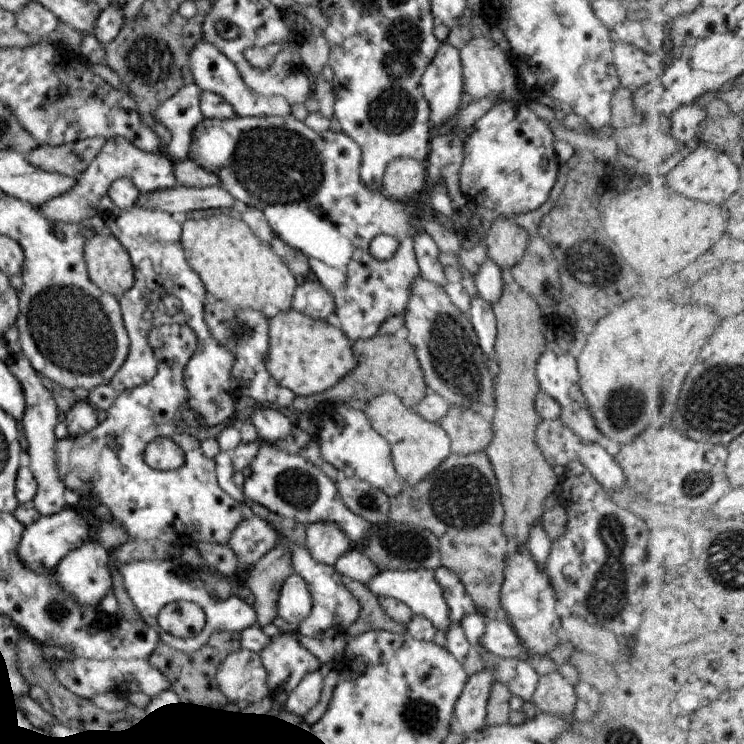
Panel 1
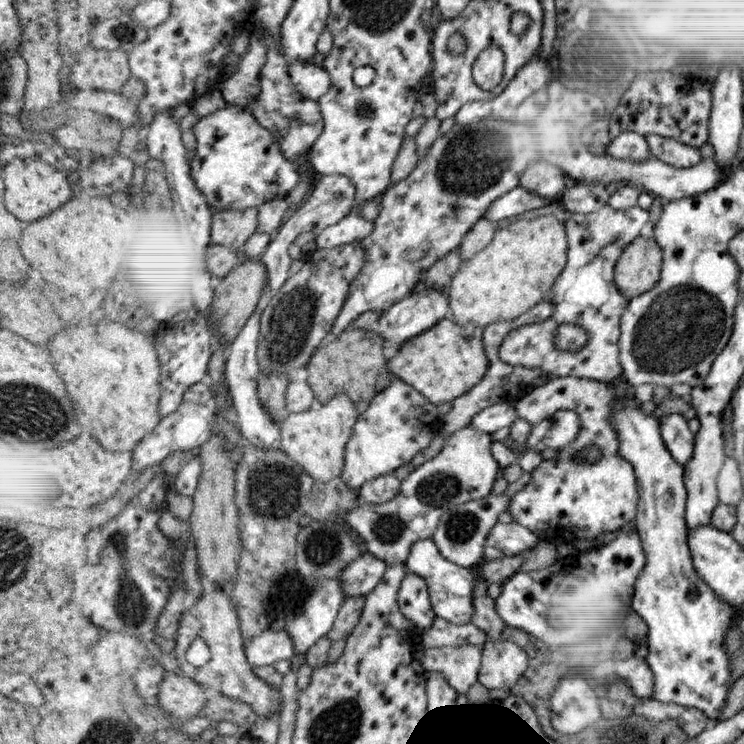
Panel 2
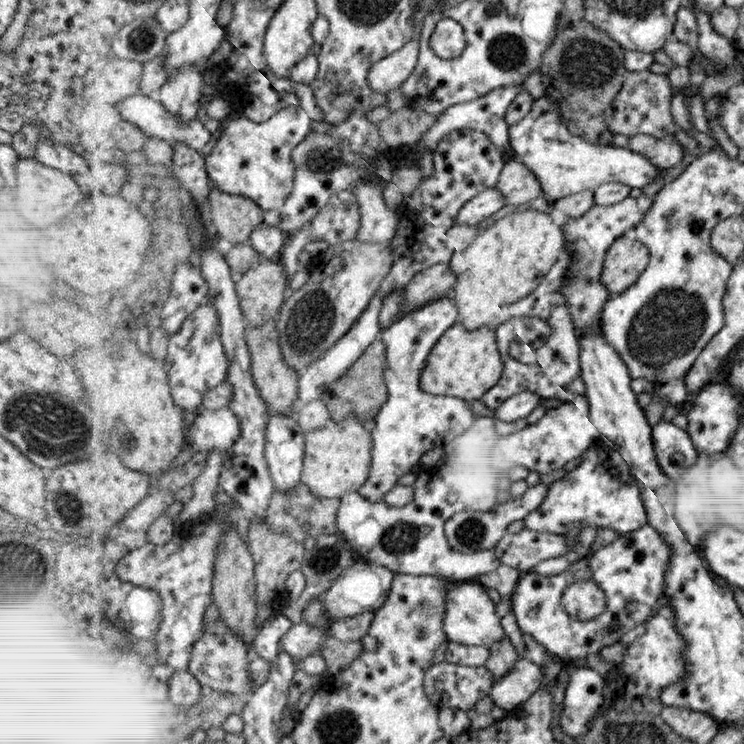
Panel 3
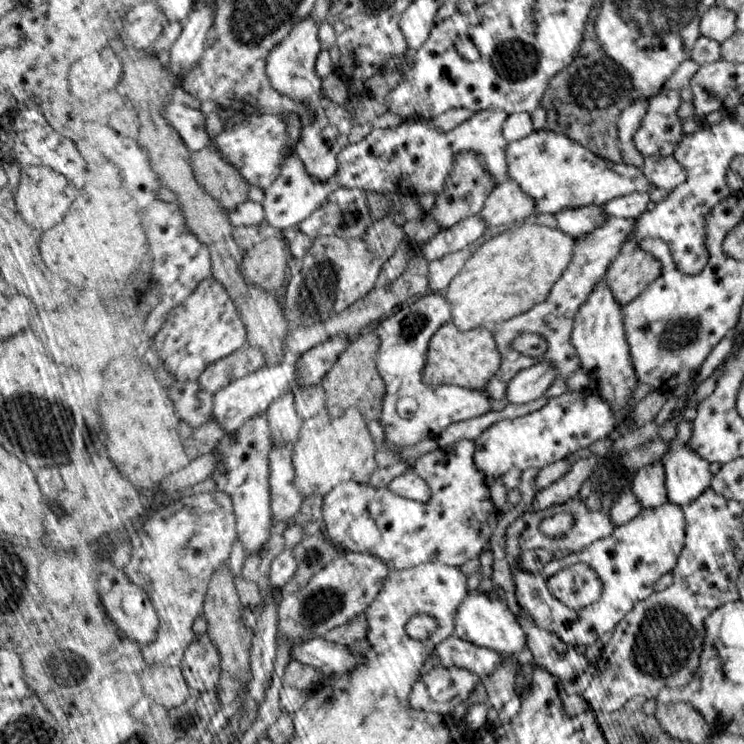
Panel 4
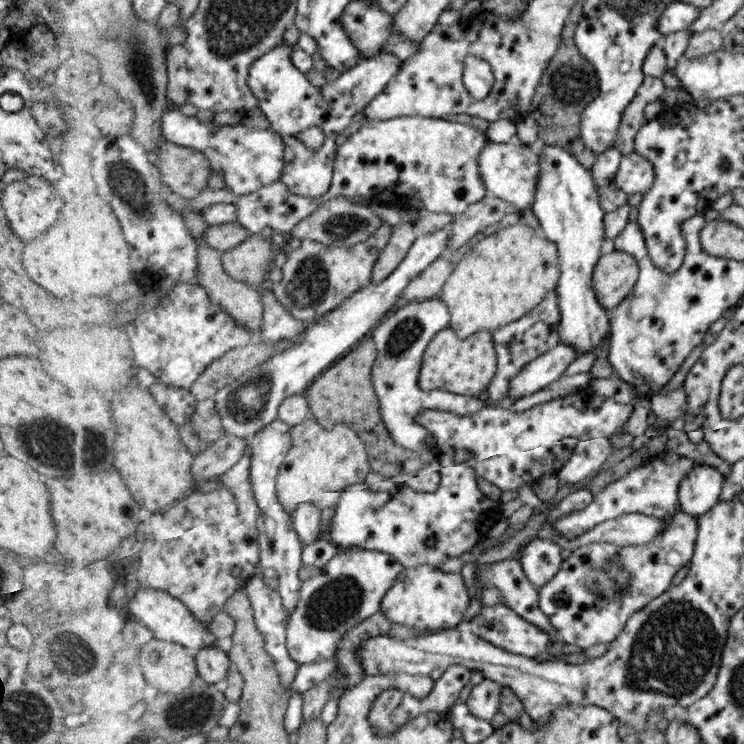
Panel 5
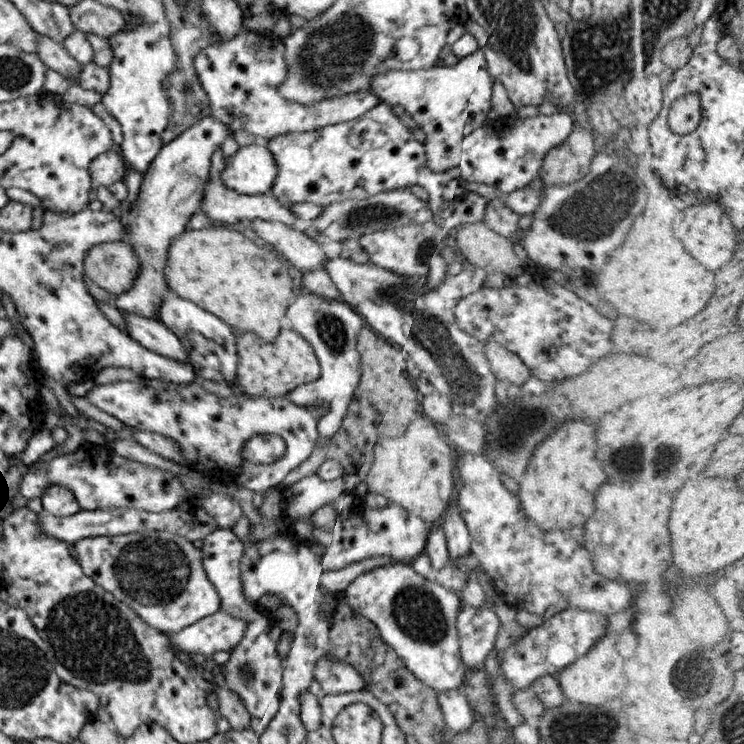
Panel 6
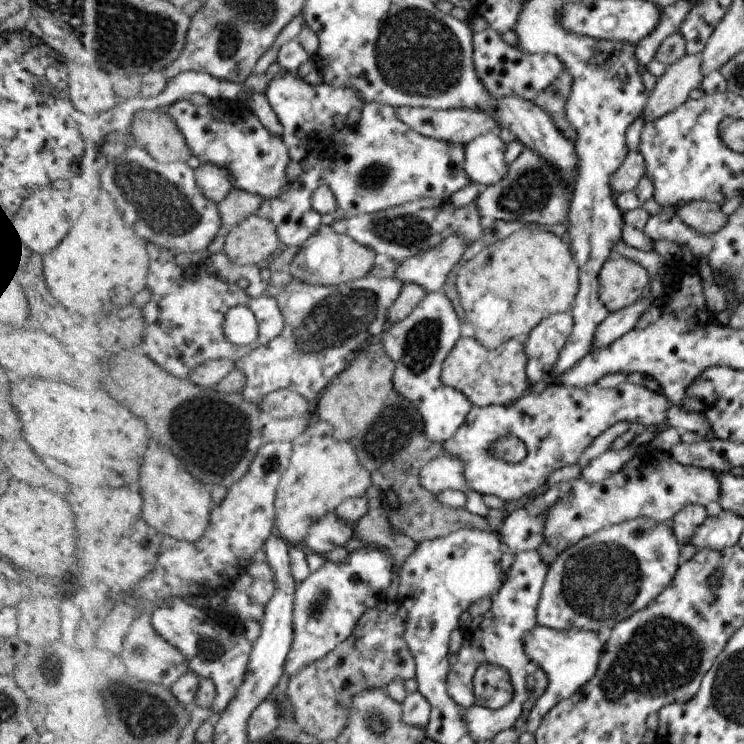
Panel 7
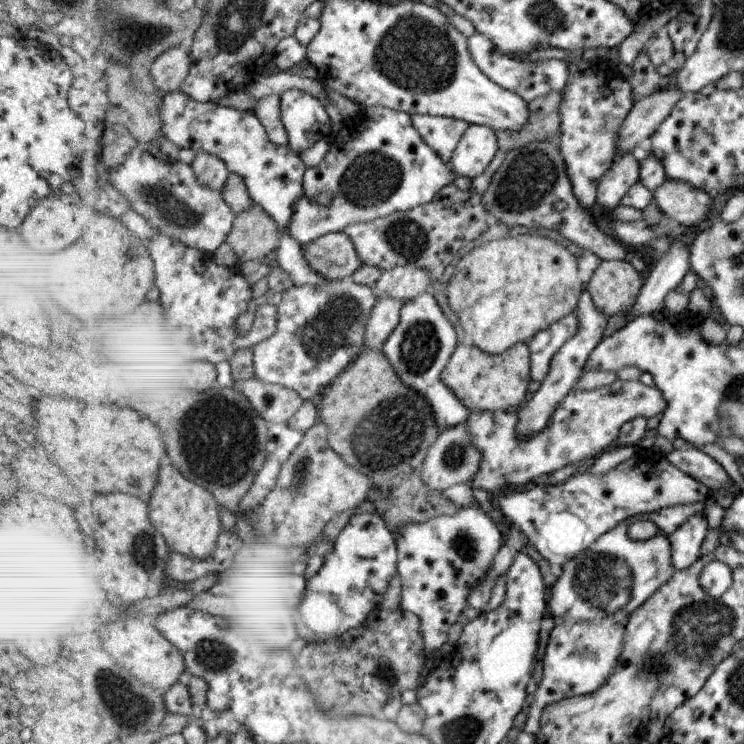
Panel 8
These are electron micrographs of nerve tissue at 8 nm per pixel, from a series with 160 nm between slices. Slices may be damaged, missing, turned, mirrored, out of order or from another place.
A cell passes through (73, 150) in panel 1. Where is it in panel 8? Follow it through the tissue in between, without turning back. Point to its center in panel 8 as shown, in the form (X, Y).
(626, 175)

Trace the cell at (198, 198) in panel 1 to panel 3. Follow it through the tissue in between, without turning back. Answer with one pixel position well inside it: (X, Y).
(487, 203)

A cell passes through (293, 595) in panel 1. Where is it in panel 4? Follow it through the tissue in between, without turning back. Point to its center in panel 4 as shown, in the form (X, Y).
(483, 620)

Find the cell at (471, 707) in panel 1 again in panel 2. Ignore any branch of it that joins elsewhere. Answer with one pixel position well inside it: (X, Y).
(216, 620)

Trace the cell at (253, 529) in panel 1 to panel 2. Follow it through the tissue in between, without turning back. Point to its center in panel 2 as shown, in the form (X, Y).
(508, 540)

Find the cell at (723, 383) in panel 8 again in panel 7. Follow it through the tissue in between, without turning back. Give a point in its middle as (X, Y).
(685, 342)

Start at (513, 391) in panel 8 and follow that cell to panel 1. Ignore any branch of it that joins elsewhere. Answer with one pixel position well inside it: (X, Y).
(307, 356)

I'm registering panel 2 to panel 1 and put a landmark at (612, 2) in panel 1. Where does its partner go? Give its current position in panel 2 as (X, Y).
(129, 2)

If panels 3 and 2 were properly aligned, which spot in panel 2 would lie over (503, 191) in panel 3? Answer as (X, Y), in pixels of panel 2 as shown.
(515, 198)

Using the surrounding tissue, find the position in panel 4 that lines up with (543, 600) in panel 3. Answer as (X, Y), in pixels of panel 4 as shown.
(541, 590)

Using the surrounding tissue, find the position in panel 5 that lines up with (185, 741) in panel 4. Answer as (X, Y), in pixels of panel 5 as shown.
(200, 729)

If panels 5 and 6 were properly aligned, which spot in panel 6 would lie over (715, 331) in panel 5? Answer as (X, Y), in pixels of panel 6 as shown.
(6, 315)

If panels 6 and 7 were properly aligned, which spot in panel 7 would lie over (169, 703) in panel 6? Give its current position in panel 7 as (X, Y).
(580, 718)

